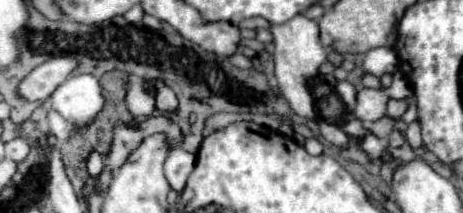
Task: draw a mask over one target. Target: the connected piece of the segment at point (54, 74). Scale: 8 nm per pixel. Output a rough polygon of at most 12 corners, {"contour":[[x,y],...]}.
{"contour":[[51,58],[21,84],[27,100],[45,100],[77,68]]}

